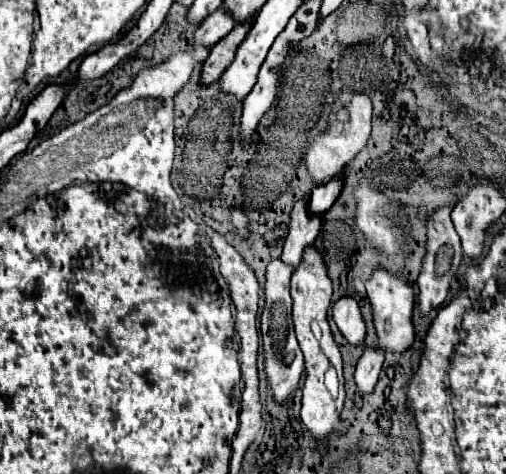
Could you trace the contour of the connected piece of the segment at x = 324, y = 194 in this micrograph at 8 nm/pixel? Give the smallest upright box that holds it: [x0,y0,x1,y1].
[309,174,345,214]

